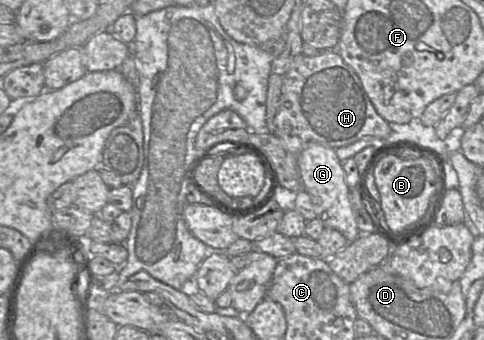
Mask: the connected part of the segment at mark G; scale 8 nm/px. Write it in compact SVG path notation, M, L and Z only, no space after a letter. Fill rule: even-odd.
M317 142L308 143L298 155L298 167L302 188L310 195L316 218L320 219L324 228L339 231L348 243L360 235L350 202L350 188L345 180L342 162L335 149Z

